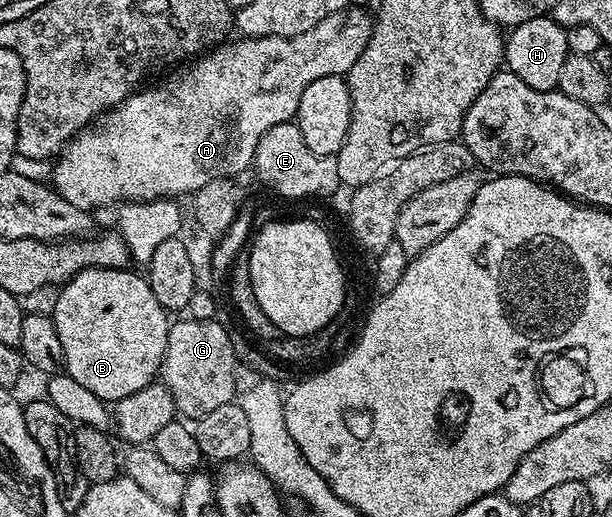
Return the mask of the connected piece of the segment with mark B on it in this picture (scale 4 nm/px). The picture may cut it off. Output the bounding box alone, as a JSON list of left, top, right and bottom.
[50,266,170,404]

